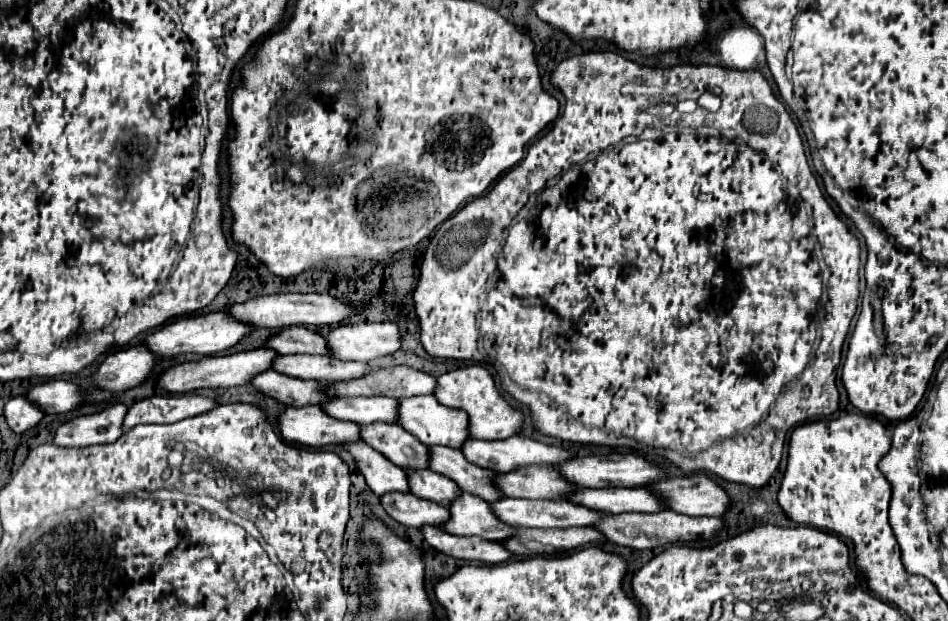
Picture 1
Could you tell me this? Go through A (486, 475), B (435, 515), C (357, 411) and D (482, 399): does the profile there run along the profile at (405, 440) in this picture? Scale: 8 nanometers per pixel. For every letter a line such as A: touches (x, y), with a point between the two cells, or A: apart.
A: touches (429, 456)
B: apart
C: touches (380, 421)
D: apart

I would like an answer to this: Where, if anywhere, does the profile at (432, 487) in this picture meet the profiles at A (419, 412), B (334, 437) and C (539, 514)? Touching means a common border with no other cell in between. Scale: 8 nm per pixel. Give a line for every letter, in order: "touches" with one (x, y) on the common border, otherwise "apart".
A: apart
B: apart
C: apart

